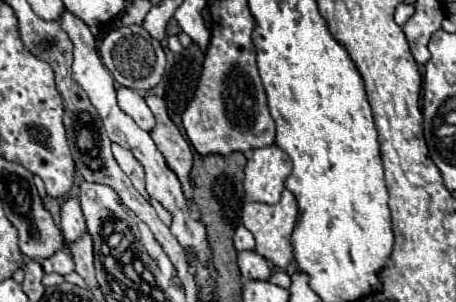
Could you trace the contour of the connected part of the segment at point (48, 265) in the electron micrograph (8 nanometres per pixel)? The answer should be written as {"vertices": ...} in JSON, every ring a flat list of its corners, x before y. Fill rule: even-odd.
{"vertices":[[59,251,47,259,41,261,45,273,59,273,59,275,67,275,71,271,75,271,75,263,73,263,73,257,65,251]]}

